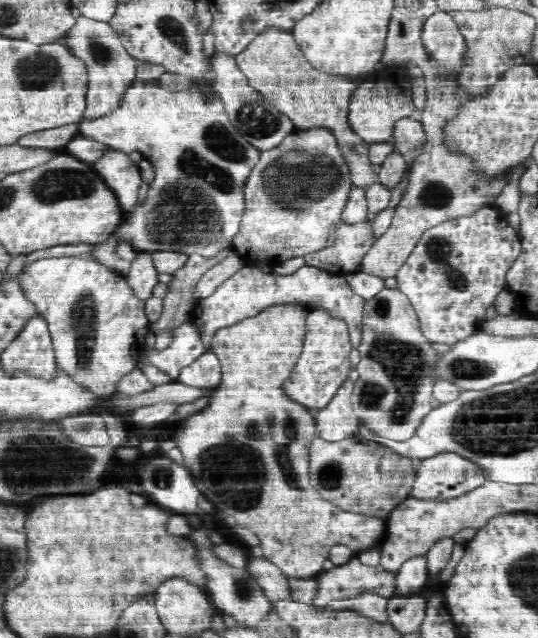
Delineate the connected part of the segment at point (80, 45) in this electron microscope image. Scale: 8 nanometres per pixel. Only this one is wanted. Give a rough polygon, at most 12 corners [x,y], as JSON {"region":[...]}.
{"region":[[80,16],[62,39],[88,71],[83,117],[120,107],[134,59],[108,22]]}

